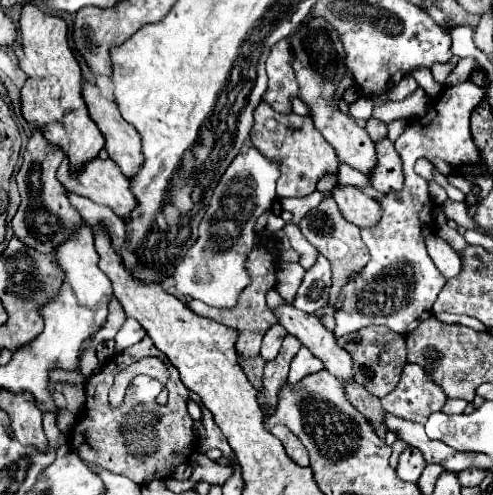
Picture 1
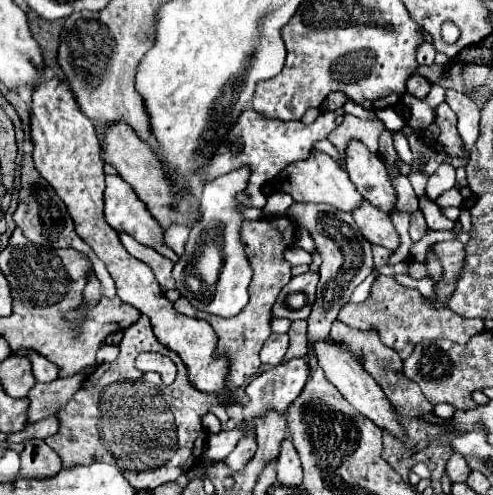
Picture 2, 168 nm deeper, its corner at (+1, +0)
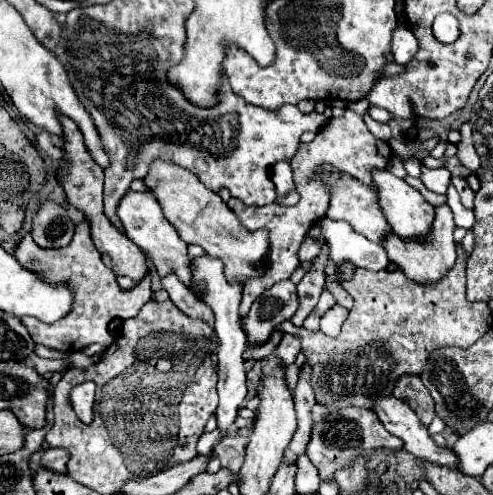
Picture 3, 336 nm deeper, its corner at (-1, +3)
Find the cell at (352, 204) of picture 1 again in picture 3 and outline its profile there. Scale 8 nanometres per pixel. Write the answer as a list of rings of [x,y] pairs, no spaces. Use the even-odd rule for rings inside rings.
[[[445,204],[445,206],[435,208],[435,216],[431,232],[429,232],[427,246],[425,244],[417,244],[415,240],[399,238],[395,234],[387,234],[387,238],[383,238],[383,242],[381,242],[381,246],[387,252],[387,258],[393,264],[397,264],[411,280],[415,280],[419,284],[421,282],[435,282],[435,280],[439,280],[455,264],[455,238],[453,238],[455,224],[453,224],[453,214],[451,214],[449,206]]]

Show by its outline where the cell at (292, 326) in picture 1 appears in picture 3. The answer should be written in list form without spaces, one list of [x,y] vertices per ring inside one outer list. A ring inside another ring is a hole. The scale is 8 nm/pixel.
[[[381,396],[373,400],[371,412],[381,418],[381,424],[397,438],[403,440],[403,450],[409,454],[423,458],[427,462],[437,462],[441,466],[455,468],[457,466],[457,456],[453,450],[443,450],[439,448],[423,422],[417,418],[417,414],[409,408],[407,402],[401,402],[399,398],[393,396]]]

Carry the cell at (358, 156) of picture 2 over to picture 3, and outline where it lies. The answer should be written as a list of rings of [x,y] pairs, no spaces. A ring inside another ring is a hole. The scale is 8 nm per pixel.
[[[373,170],[371,172],[371,182],[377,194],[377,202],[383,210],[383,216],[387,218],[387,224],[391,226],[391,230],[399,236],[407,236],[407,238],[415,238],[415,236],[423,236],[427,238],[429,226],[435,218],[435,210],[423,200],[423,196],[411,188],[405,180],[393,176],[389,170]]]

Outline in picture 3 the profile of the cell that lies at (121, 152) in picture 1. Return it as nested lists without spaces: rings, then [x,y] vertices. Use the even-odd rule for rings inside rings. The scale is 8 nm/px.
[[[157,158],[149,164],[143,184],[147,192],[151,192],[159,200],[165,218],[177,228],[181,240],[199,244],[205,252],[223,260],[225,276],[229,282],[243,284],[247,278],[261,274],[259,270],[265,266],[265,256],[269,248],[267,230],[245,230],[235,214],[227,208],[227,204],[221,202],[221,196],[207,190],[195,174],[181,166],[175,166],[173,162]]]

